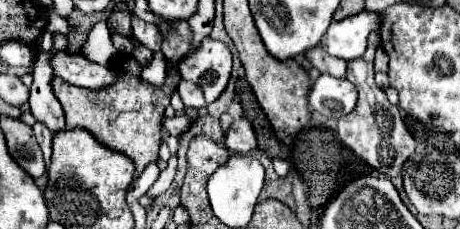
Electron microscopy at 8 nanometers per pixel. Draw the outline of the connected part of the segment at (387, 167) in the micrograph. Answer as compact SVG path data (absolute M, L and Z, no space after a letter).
M377 31L370 34L368 38L368 47L364 57L354 59L348 63L348 71L346 71L346 79L352 81L358 89L358 103L354 107L354 111L342 119L338 119L338 139L350 147L358 157L362 157L366 163L370 163L376 171L384 173L386 177L396 177L402 171L402 165L406 163L406 159L414 153L416 149L416 141L414 137L408 133L402 115L400 115L400 107L390 105L386 99L384 89L380 89L374 83L374 67L373 61L377 44L380 42L380 35Z

